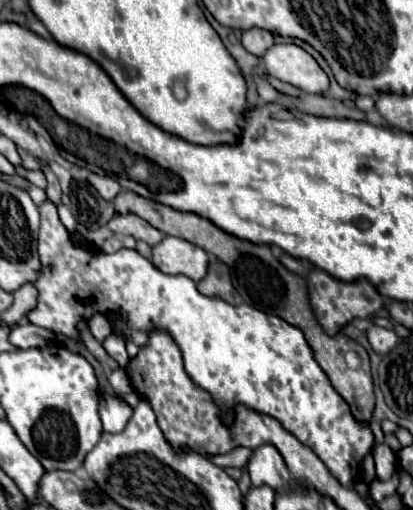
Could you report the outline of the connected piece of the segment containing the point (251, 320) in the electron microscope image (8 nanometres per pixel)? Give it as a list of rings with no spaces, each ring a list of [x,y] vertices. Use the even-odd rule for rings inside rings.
[[[44,201],[38,209],[40,209],[40,233],[38,233],[40,271],[38,279],[34,281],[34,287],[38,289],[38,301],[36,307],[28,311],[30,323],[66,335],[68,339],[80,343],[82,331],[78,329],[78,325],[82,321],[88,321],[96,313],[118,315],[130,329],[140,329],[146,333],[166,331],[182,351],[186,373],[198,387],[210,393],[212,401],[220,409],[224,425],[232,423],[234,409],[238,405],[270,415],[300,443],[310,447],[344,487],[356,481],[356,467],[360,471],[364,455],[374,445],[372,427],[366,421],[358,421],[352,415],[348,403],[334,391],[328,377],[314,361],[312,351],[298,327],[292,327],[290,323],[284,323],[284,319],[268,315],[246,303],[234,307],[222,299],[204,297],[198,293],[192,279],[184,275],[166,275],[158,271],[136,249],[122,247],[116,253],[104,253],[96,247],[76,243],[72,233],[62,225],[58,209],[52,201]]]

